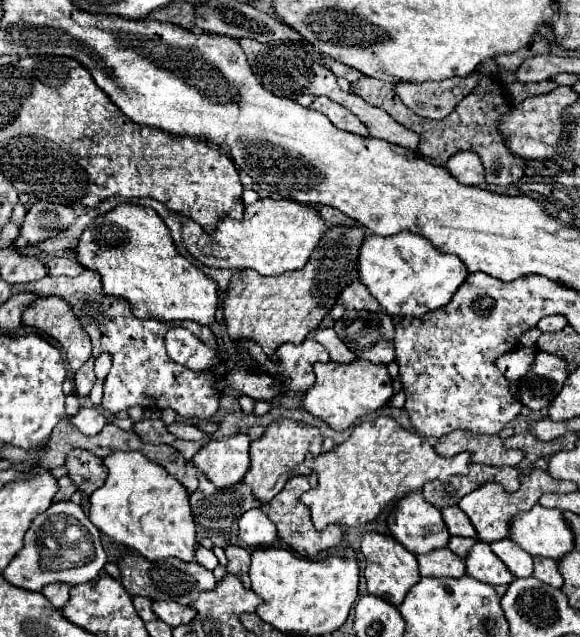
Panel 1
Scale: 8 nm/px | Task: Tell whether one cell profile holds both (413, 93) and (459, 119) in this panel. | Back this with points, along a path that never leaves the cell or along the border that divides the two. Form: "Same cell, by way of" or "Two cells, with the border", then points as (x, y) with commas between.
Two cells, with the border (395, 85), (396, 94), (414, 114), (428, 120), (443, 120), (474, 90), (479, 82), (479, 74)

